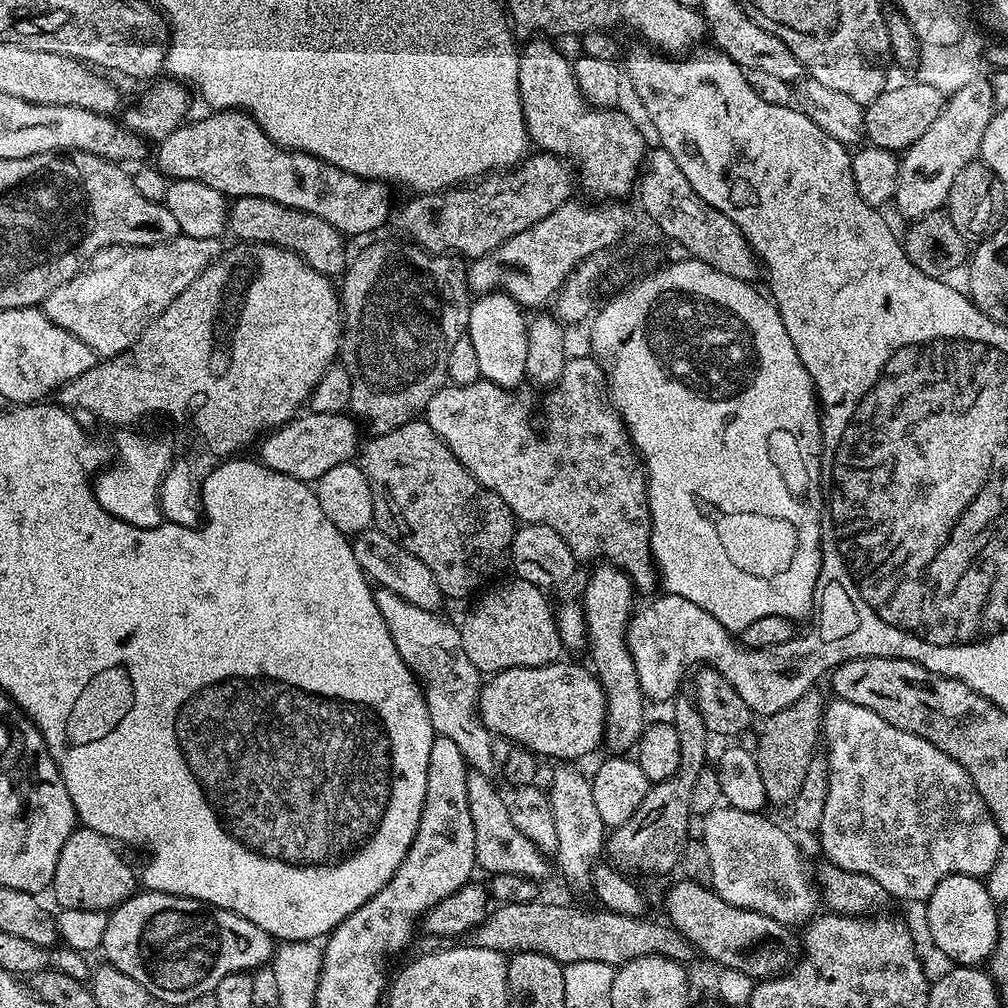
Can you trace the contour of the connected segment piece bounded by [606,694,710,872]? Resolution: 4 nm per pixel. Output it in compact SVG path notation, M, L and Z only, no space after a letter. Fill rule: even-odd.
M680 694L671 705L673 716L670 722L678 730L678 771L662 782L649 787L642 806L634 810L630 822L611 829L606 836L606 856L616 868L641 868L644 872L668 872L680 863L680 855L690 838L688 818L690 819L693 789L700 775L706 770L708 760L708 740L710 733L695 699L691 695ZM676 704L676 705L675 705ZM609 856L609 857L608 857Z

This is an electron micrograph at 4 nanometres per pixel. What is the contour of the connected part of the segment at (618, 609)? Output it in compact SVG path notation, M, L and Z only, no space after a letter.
M604 562L588 576L584 584L584 631L586 652L592 655L590 667L600 681L606 698L608 723L604 744L612 754L628 754L640 743L640 736L646 727L644 704L646 697L638 682L638 670L634 670L634 658L628 649L628 621L634 615L632 580L621 568Z

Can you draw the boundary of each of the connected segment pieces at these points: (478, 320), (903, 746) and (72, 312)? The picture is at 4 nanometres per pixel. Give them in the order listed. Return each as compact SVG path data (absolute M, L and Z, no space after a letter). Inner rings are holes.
M504 292L479 295L472 303L468 315L468 331L471 345L477 353L478 368L483 379L509 390L525 381L526 342L528 320L523 309Z
M833 699L825 707L822 740L825 745L828 743L826 759L829 766L829 792L826 794L826 806L818 838L820 838L821 846L824 847L825 854L828 855L825 856L827 863L842 866L842 870L850 870L874 878L874 882L878 882L878 886L882 886L888 891L889 897L896 899L897 896L900 900L920 900L920 902L927 901L928 896L934 894L938 882L942 882L942 878L947 876L966 874L967 876L987 877L994 862L998 862L1002 837L986 802L978 794L970 774L966 774L966 770L962 770L962 766L958 766L958 762L954 762L954 758L942 754L942 750L938 750L938 746L926 742L926 738L918 738L906 730L898 730L898 726L890 726L890 722L878 718L878 714L874 714L874 710L845 700Z
M186 235L175 236L165 244L151 244L149 248L141 244L119 244L102 250L84 265L84 268L70 278L70 282L62 282L58 290L54 290L45 298L42 310L62 330L70 330L74 338L82 338L86 346L96 351L97 357L107 358L122 354L132 347L132 343L139 338L142 330L155 316L160 316L202 270L206 270L220 256L221 241L217 238L190 238Z

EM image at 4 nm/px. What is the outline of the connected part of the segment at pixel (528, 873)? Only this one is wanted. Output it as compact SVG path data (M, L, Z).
M469 771L466 778L466 798L470 802L470 822L474 822L474 846L476 862L488 874L501 876L514 874L525 876L527 880L541 882L548 876L548 864L545 853L539 852L532 842L510 822L510 810L506 806L501 789L496 789L492 776L483 776L480 772Z

